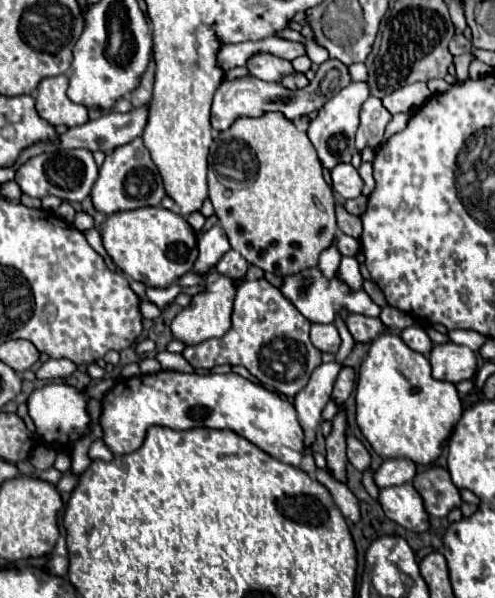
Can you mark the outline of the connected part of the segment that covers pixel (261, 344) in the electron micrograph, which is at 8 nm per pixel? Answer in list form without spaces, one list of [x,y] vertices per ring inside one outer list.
[[[266,278],[246,280],[236,288],[232,326],[220,336],[196,346],[186,346],[182,356],[194,368],[214,368],[216,364],[242,364],[262,384],[294,398],[310,380],[314,368],[322,364],[322,352],[308,338],[310,322],[272,286]]]

